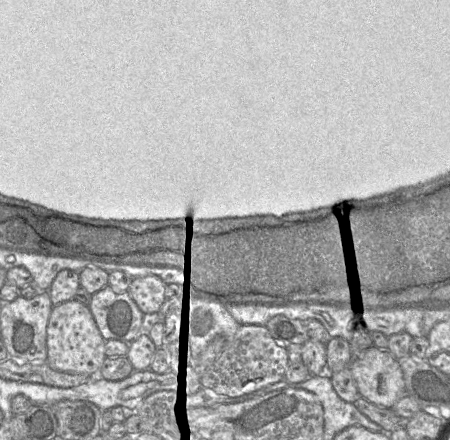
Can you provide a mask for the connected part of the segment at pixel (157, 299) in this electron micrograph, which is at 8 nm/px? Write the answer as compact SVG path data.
M156 276L135 278L127 293L145 315L157 315L165 301L165 283Z

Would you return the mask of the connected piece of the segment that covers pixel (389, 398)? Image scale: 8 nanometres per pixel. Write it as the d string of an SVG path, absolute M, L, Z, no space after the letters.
M371 346L349 365L362 398L391 408L405 393L404 376L399 362L387 350Z

